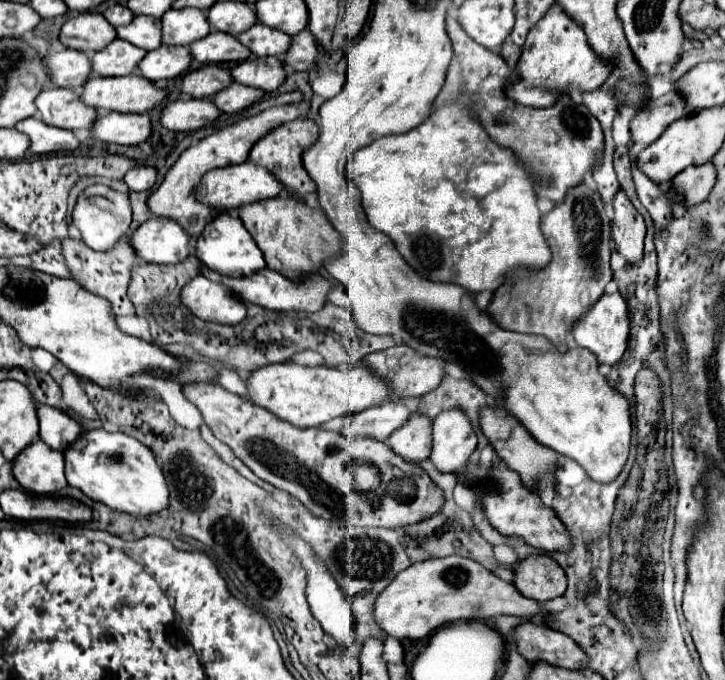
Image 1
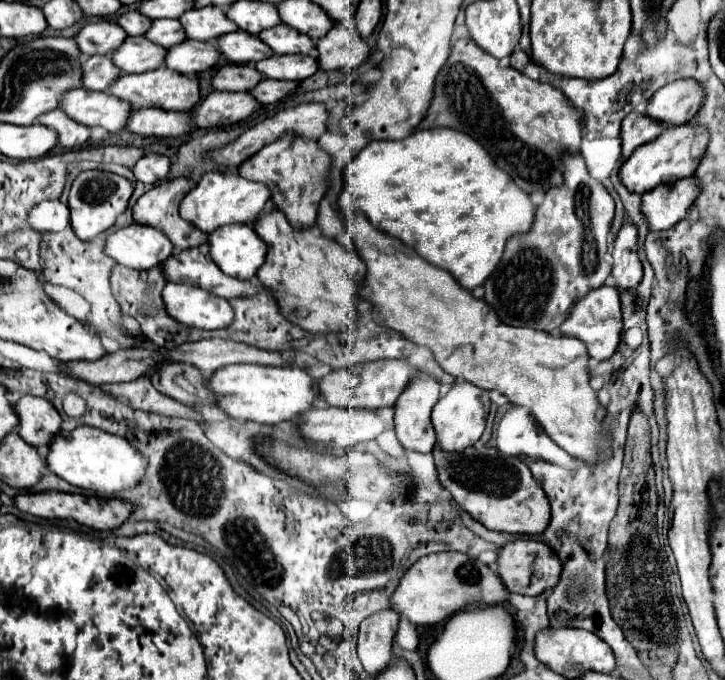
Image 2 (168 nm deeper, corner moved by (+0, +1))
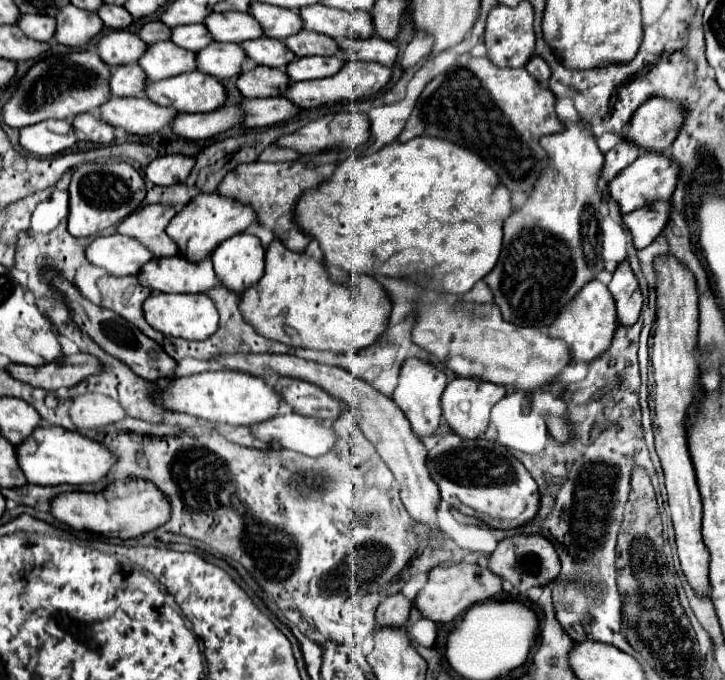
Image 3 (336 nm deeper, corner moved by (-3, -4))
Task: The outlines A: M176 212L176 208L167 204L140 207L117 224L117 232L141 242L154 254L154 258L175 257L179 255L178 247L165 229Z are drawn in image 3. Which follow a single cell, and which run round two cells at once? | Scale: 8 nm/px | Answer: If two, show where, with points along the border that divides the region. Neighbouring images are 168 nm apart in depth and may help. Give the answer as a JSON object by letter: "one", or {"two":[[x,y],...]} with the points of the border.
{"A":"one"}

